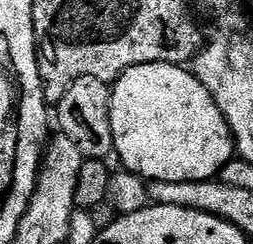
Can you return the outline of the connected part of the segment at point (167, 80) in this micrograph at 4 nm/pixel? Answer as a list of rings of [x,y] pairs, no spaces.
[[[149,63],[130,67],[114,80],[110,93],[114,155],[133,175],[159,183],[199,183],[221,176],[224,165],[235,158],[234,135],[224,113],[193,70],[177,63]]]

